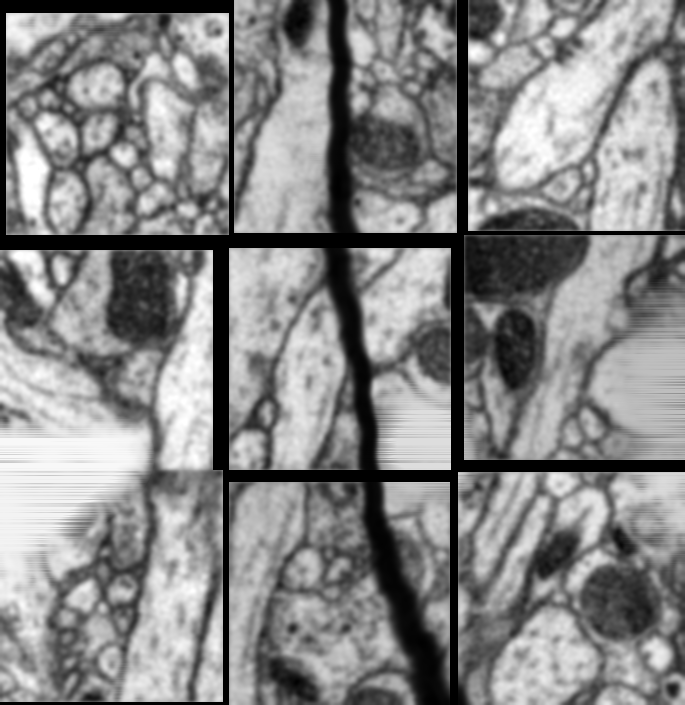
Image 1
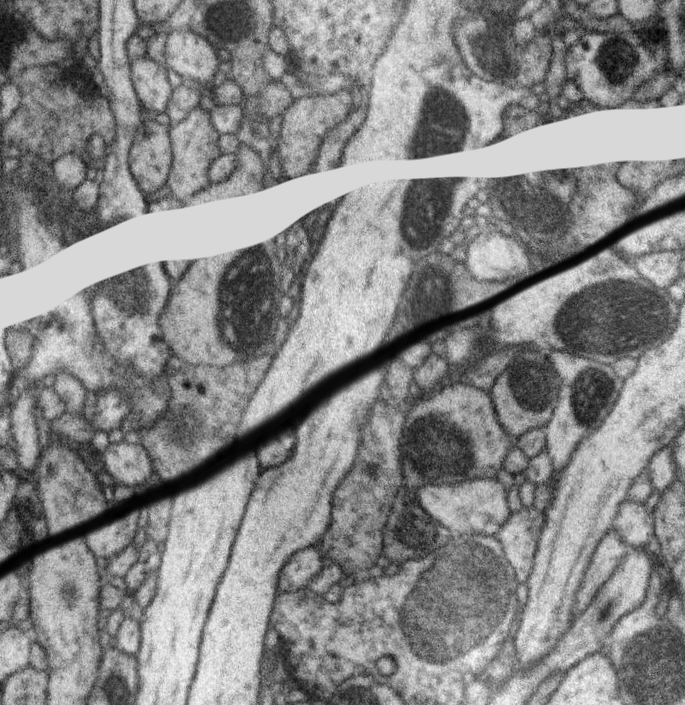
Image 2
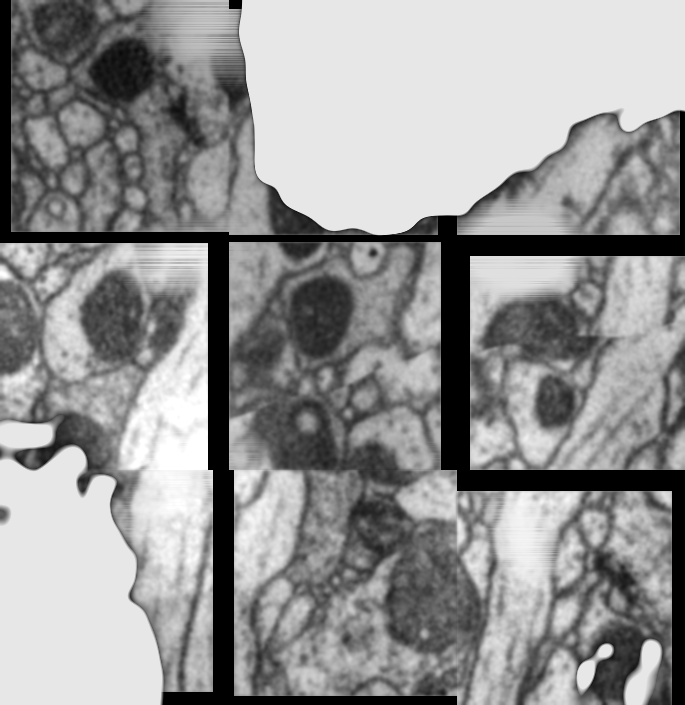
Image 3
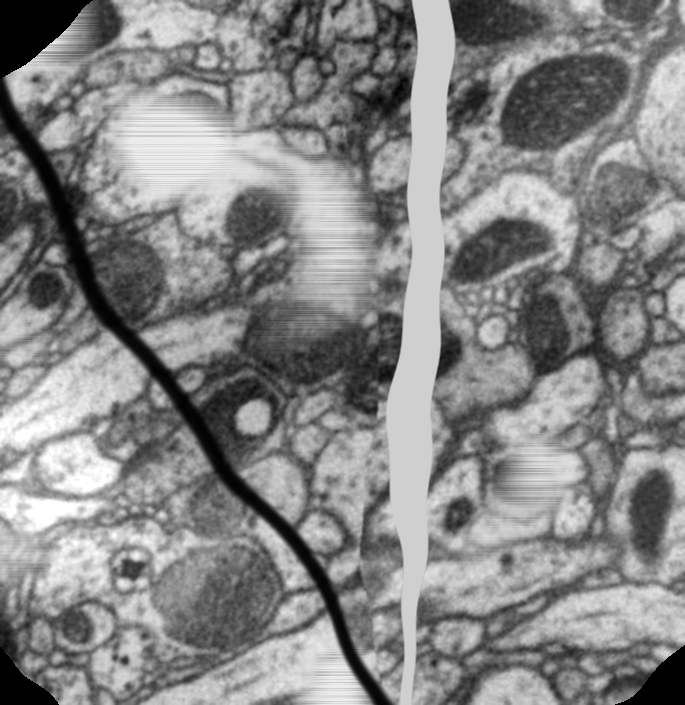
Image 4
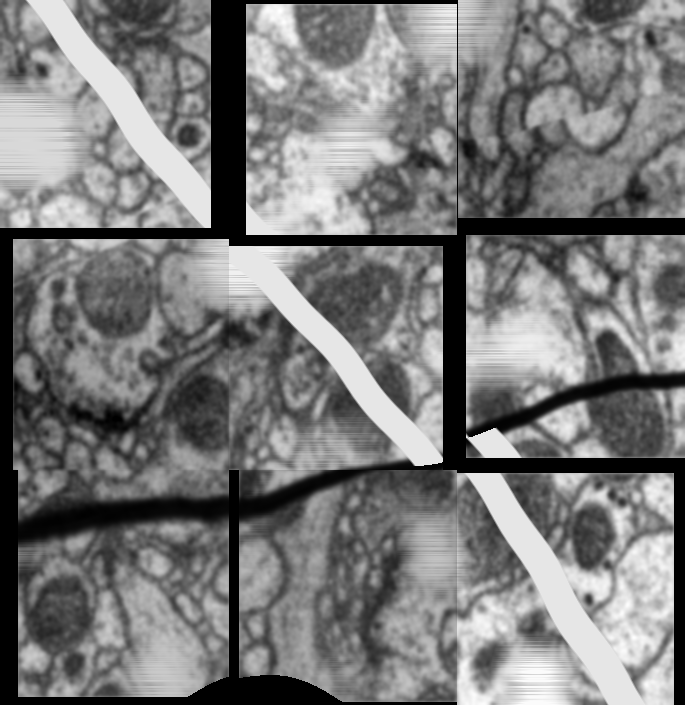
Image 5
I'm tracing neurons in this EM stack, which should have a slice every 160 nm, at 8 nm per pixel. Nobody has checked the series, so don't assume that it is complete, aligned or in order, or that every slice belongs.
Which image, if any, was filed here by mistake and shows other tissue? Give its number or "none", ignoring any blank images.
none

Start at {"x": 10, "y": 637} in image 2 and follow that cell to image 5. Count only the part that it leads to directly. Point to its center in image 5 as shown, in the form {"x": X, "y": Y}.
{"x": 110, "y": 628}

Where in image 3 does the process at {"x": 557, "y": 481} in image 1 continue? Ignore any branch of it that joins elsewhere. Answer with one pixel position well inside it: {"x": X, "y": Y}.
{"x": 594, "y": 523}

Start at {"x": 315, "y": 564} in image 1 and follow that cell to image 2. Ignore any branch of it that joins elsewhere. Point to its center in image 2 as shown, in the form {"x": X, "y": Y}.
{"x": 308, "y": 562}

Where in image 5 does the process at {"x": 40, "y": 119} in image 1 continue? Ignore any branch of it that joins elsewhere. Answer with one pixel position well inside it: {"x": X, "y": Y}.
{"x": 58, "y": 71}

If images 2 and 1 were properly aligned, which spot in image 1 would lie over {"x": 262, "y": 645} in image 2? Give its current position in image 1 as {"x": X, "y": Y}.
{"x": 260, "y": 667}

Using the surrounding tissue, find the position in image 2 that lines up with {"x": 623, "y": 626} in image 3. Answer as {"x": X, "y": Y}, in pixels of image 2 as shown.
{"x": 664, "y": 628}

